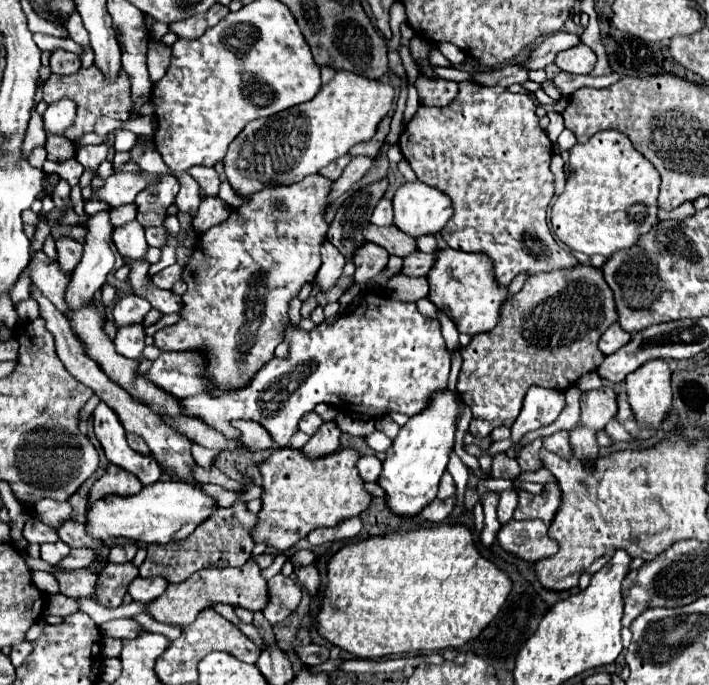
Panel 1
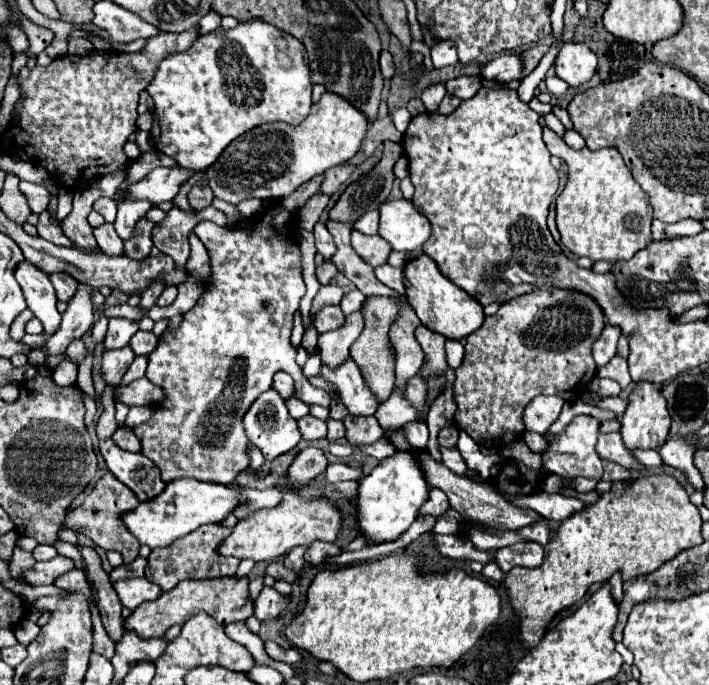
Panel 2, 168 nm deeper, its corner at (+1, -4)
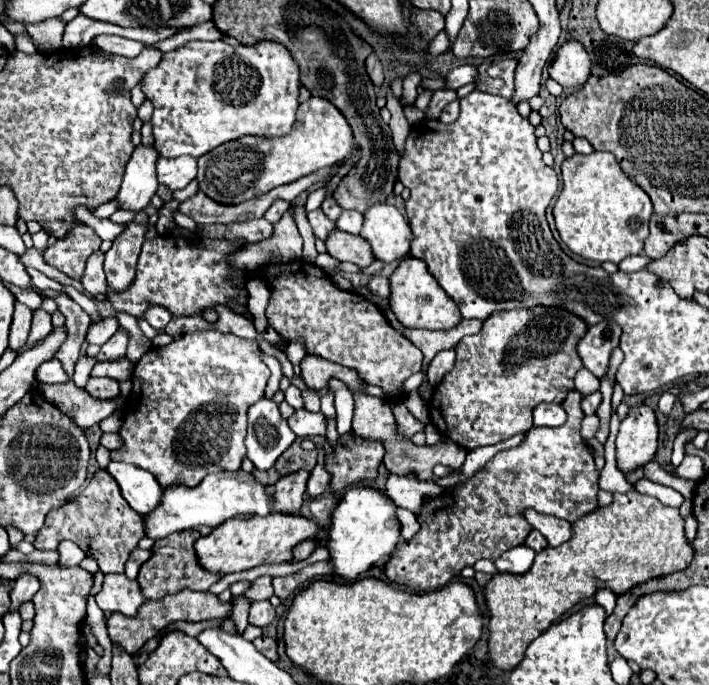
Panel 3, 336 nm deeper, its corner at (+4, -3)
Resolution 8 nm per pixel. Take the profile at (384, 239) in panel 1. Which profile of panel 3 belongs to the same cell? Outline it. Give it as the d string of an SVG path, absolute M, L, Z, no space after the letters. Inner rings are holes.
M334 230L328 236L326 246L328 246L328 254L340 262L352 262L352 264L358 264L360 268L366 268L374 262L374 252L368 240L364 240L362 236Z

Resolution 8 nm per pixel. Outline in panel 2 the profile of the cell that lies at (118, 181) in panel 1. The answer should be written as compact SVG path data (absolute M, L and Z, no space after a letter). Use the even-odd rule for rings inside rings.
M159 167L159 169L153 169L145 179L133 183L125 197L133 197L133 199L143 197L155 205L161 201L173 201L181 185L185 185L193 175L195 171L181 169L181 167L175 167L175 169Z

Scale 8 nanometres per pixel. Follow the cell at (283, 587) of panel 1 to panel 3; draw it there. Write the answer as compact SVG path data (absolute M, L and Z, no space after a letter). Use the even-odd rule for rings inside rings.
M256 600L250 604L250 618L248 618L250 624L262 628L268 626L274 620L274 616L276 616L274 606L268 600Z

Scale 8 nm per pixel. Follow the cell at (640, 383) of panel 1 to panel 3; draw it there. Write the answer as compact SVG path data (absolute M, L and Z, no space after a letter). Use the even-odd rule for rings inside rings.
M648 404L632 406L620 424L616 460L622 472L632 472L650 462L658 448L658 422Z

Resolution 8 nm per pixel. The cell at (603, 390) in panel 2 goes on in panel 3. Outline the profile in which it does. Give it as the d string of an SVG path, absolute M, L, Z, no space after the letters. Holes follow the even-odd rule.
M592 392L592 394L584 396L582 398L582 410L584 410L584 414L594 414L600 402L602 402L602 394L600 392Z

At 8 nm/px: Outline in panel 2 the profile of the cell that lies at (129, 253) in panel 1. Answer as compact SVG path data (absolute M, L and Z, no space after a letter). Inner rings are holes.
M123 199L117 203L117 221L115 221L115 231L119 237L125 241L133 235L135 223L151 209L151 201L145 199Z

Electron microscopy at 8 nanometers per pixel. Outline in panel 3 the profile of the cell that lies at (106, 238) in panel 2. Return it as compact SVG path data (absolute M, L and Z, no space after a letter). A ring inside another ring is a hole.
M94 252L88 262L86 262L86 272L82 278L82 286L92 294L106 294L106 276L102 270L102 262L104 262L104 252Z

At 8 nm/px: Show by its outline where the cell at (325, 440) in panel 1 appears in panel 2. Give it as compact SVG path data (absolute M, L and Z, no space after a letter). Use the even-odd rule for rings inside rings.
M307 447L295 457L293 465L287 471L287 479L293 485L309 485L313 479L317 479L325 471L325 467L327 467L325 453L321 449Z

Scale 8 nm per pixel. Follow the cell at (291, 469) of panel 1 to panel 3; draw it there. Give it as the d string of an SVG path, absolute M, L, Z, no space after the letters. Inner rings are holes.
M272 512L268 516L248 516L248 518L234 518L226 520L212 530L212 534L202 536L196 540L194 548L198 552L200 564L210 572L240 572L254 568L258 564L268 562L290 562L292 550L296 544L314 538L318 532L318 524L310 518L300 514L282 514Z

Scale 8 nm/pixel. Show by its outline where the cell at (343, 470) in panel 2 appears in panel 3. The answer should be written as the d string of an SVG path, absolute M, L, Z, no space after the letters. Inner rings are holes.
M322 449L318 453L316 468L312 470L310 474L310 480L308 480L308 496L310 498L318 498L320 494L324 494L328 488L330 488L330 480L332 480L332 474L326 470L325 451Z

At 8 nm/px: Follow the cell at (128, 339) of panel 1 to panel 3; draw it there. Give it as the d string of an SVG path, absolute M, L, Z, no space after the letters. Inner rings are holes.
M92 376L86 384L86 390L94 396L94 398L116 398L120 394L120 384L114 378L108 376Z

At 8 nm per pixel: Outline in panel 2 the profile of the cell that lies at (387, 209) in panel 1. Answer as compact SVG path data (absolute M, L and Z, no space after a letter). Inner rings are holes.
M369 211L365 215L361 215L355 223L353 229L365 233L365 235L377 235L377 221L379 221L379 213L377 211Z

